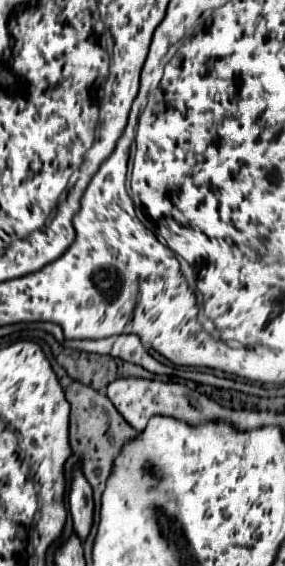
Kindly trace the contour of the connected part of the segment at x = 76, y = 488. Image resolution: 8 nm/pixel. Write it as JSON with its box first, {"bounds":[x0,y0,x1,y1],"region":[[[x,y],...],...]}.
{"bounds":[69,468,93,542],"region":[[[79,468],[73,472],[73,482],[71,482],[71,492],[69,492],[69,512],[73,518],[73,528],[77,536],[85,542],[91,526],[93,526],[93,492]]]}

